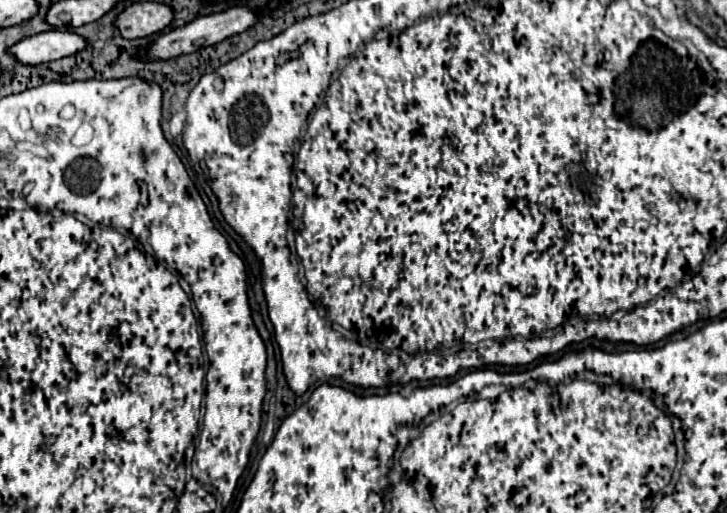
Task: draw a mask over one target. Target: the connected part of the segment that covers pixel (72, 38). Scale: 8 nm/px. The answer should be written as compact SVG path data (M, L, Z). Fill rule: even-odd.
M47 30L21 40L11 48L21 64L47 64L65 56L73 56L87 48L87 40L69 30Z

